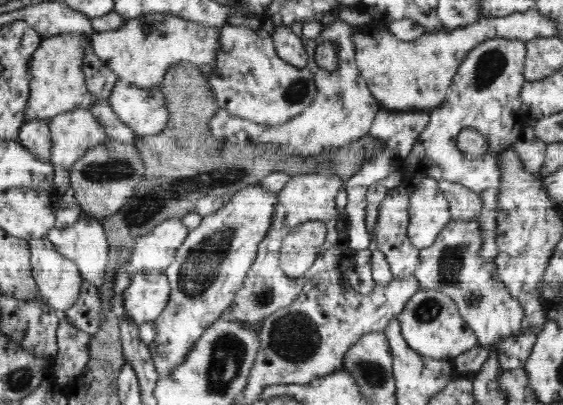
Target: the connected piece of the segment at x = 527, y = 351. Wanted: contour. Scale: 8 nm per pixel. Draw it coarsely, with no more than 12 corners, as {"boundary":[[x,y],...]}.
{"boundary":[[537,333],[509,336],[496,345],[503,371],[524,369]]}

